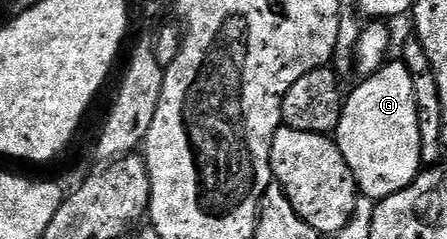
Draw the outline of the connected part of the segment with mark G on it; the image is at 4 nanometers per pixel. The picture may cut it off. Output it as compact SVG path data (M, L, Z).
M393 60L387 61L375 74L363 77L361 81L362 83L360 83L351 94L349 91L349 93L345 95L342 104L342 115L338 121L338 129L336 131L336 141L340 152L344 156L344 160L348 160L348 168L352 168L352 176L358 185L359 195L371 200L381 200L392 196L396 192L400 192L404 188L408 188L408 184L412 184L423 169L422 157L420 156L420 120L416 120L416 96L412 92L412 76L401 60L394 60L394 62Z

